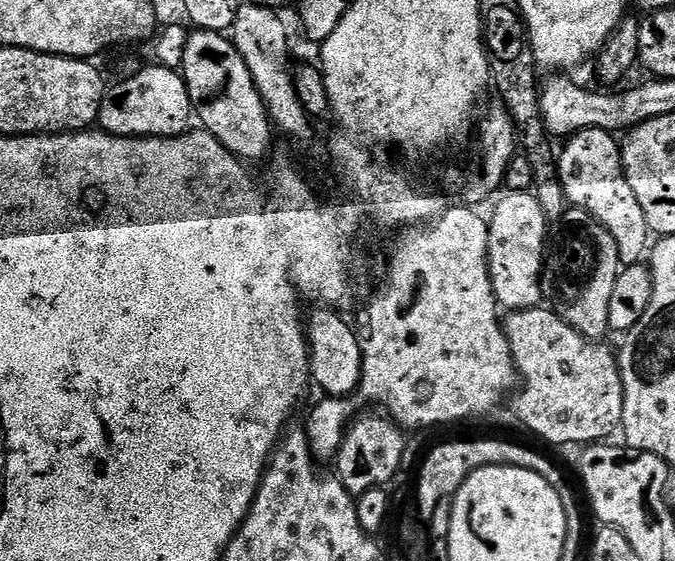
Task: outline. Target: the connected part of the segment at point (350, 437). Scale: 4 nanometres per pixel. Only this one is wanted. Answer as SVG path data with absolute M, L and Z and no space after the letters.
M383 415L359 416L349 423L344 441L340 443L334 457L335 475L346 491L351 492L356 498L363 496L371 488L383 489L388 486L384 484L390 483L395 478L406 448L405 433L391 419Z

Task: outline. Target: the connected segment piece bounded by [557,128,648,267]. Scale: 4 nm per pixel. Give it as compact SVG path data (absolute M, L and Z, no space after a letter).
M590 128L573 134L565 144L557 157L557 179L566 202L573 207L586 209L603 225L618 246L623 267L639 263L648 248L647 224L642 206L625 178L621 143L613 133Z

